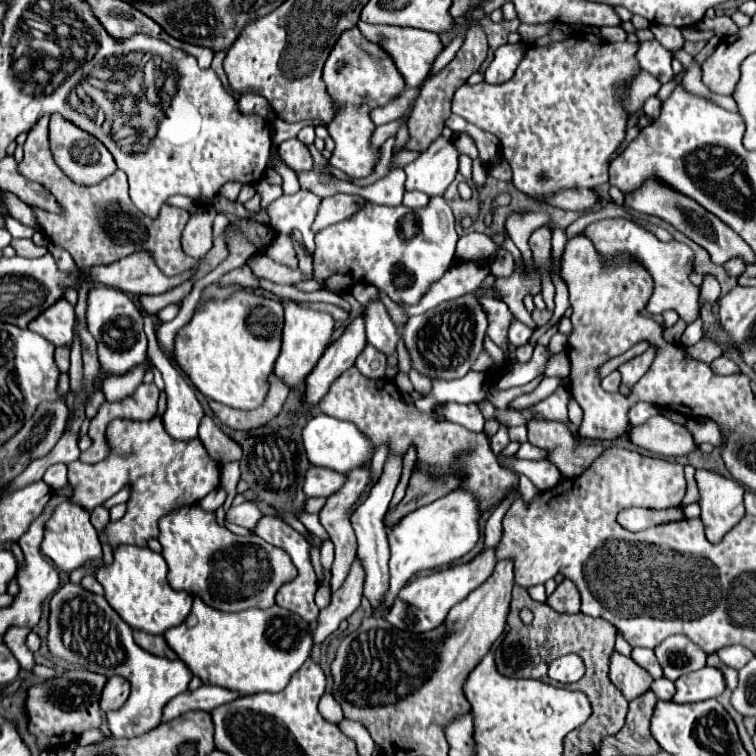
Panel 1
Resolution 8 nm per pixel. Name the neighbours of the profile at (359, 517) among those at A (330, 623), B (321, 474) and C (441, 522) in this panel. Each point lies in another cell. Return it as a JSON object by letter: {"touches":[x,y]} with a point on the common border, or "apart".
{"A":{"touches":[363,573]},"B":"apart","C":{"touches":[388,571]}}

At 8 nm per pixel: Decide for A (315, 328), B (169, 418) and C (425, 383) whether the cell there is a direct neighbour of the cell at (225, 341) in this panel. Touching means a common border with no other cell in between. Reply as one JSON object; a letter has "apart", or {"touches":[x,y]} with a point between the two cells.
{"A":{"touches":[281,338]},"B":{"touches":[178,369]},"C":"apart"}

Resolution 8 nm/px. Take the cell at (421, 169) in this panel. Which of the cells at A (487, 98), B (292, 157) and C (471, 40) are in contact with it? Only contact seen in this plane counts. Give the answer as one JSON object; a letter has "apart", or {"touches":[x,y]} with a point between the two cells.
{"A":"apart","B":"apart","C":{"touches":[430,143]}}

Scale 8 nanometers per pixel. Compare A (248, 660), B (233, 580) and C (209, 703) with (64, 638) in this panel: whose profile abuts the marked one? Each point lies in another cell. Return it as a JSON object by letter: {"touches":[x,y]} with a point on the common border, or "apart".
{"A":{"touches":[186,665]},"B":"apart","C":{"touches":[170,701]}}

